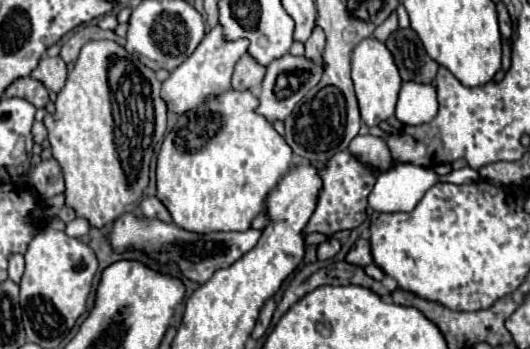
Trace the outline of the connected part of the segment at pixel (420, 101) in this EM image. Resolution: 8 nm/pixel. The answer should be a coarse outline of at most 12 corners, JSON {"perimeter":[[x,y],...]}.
{"perimeter":[[404,82],[396,118],[430,122],[438,112],[432,84]]}

